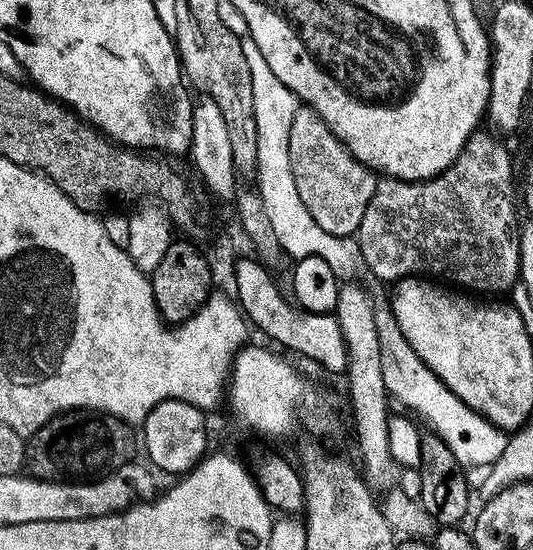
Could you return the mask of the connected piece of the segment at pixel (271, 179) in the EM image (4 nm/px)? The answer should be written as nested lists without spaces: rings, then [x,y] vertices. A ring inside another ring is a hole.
[[[243,38],[242,48],[244,57],[248,57],[248,69],[252,73],[252,97],[256,101],[256,190],[263,199],[264,210],[272,225],[273,242],[279,243],[291,255],[291,260],[307,259],[315,255],[323,259],[334,275],[352,277],[358,267],[360,269],[363,266],[357,242],[350,237],[324,233],[324,229],[312,221],[312,213],[304,209],[300,193],[296,193],[292,161],[288,157],[288,129],[290,119],[296,117],[300,101],[292,89],[288,89],[288,85],[284,85],[284,81],[280,81],[272,69],[268,69],[268,61],[264,61],[260,49],[256,49],[256,41]]]

